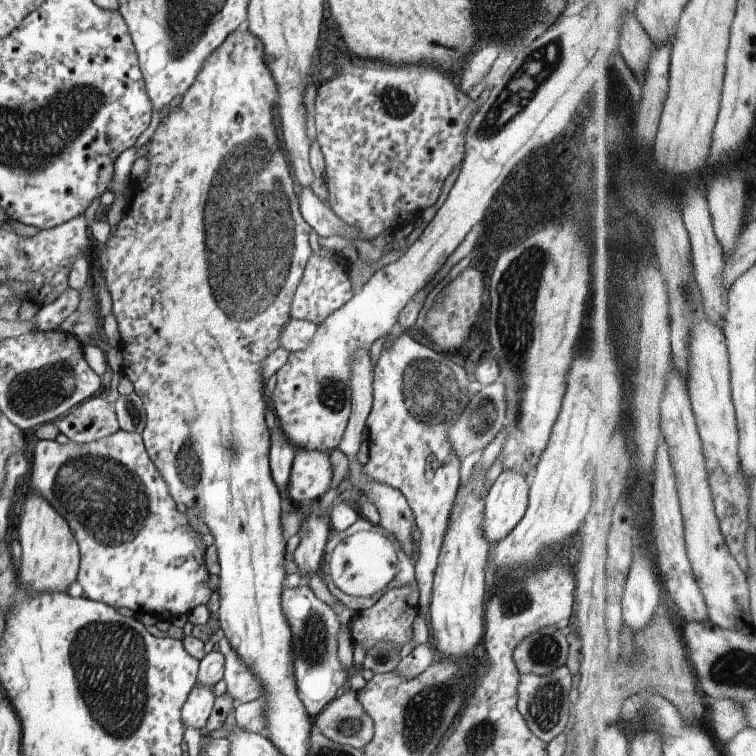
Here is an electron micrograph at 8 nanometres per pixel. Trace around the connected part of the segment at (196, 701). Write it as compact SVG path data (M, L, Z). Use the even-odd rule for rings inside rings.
M196 684L182 705L181 716L184 726L192 726L205 732L214 701L214 686Z

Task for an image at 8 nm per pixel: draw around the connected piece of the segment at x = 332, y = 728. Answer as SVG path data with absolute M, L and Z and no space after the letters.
M354 690L332 700L313 721L326 739L357 749L363 749L375 733L373 718L364 712Z

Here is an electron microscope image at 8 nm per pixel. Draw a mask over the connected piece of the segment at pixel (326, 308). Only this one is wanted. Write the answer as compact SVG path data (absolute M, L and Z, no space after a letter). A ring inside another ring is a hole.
M311 253L303 272L302 280L294 293L291 304L291 318L322 324L332 312L342 308L352 295L351 280L344 269L344 263L337 256L322 257Z

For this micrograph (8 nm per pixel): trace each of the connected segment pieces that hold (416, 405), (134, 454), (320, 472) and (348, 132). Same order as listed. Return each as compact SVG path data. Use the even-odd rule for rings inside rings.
M406 331L390 347L384 346L374 367L373 405L365 420L369 457L364 472L368 480L401 492L413 511L421 534L415 564L419 610L427 619L440 548L460 480L460 460L448 440L448 430L470 404L469 384L462 366L415 341Z
M119 429L106 438L99 438L98 440L89 443L75 443L69 441L68 444L61 445L56 441L36 440L34 442L35 449L33 450L34 458L31 459L32 471L30 474L30 491L38 492L40 496L44 496L50 504L62 515L62 518L68 522L76 540L79 544L81 560L77 581L83 588L84 596L90 600L100 601L104 604L109 604L114 608L130 608L135 614L156 614L158 619L165 620L172 623L178 616L189 614L194 610L198 604L205 604L210 599L212 592L208 586L208 578L210 572L206 568L206 561L204 554L208 546L209 540L198 536L198 532L194 531L188 523L186 514L181 513L176 509L176 500L172 492L168 490L168 484L162 478L159 470L152 464L150 456L146 452L146 447L143 443L141 434L130 433Z
M296 449L293 464L285 496L298 505L320 500L322 494L328 492L332 481L330 453Z
M356 62L351 72L339 72L318 84L315 105L317 139L325 160L326 203L342 221L366 234L367 241L384 230L398 230L411 213L438 202L446 178L463 160L465 136L479 102L470 103L453 75L431 64L392 66Z

